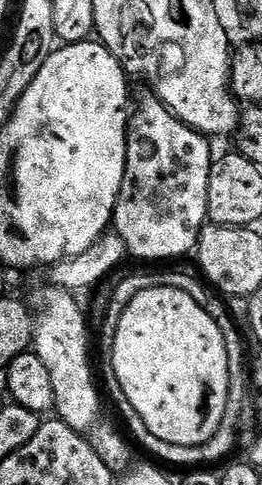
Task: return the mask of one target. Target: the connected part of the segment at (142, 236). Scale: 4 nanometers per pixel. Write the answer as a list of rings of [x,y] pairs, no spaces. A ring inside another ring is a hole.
[[[149,100],[138,111],[135,109],[129,115],[128,125],[126,127],[126,167],[124,168],[124,180],[118,193],[118,202],[114,206],[114,217],[112,219],[113,229],[117,235],[126,242],[127,251],[133,253],[138,258],[178,258],[181,254],[186,254],[195,249],[198,245],[198,238],[202,233],[203,226],[208,222],[208,176],[210,175],[210,164],[212,153],[205,137],[193,130],[190,126],[185,126],[183,122],[165,106],[164,103],[157,100]]]

